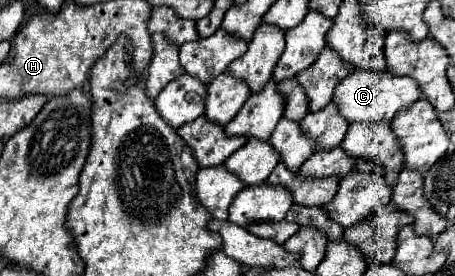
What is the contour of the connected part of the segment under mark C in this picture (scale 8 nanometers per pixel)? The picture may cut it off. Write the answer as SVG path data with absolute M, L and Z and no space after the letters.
M353 71L349 77L345 77L333 93L333 101L339 107L339 113L345 117L347 123L373 123L373 121L391 121L401 109L411 107L415 101L419 101L421 91L417 83L409 77L395 77L389 71L369 73L369 71Z

